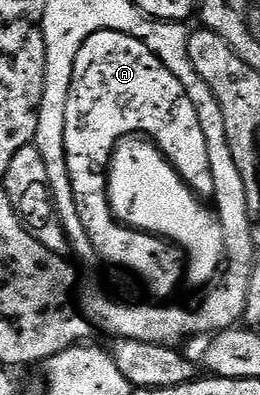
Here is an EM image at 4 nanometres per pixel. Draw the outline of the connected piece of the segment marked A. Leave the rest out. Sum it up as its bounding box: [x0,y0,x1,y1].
[63,30,207,294]

